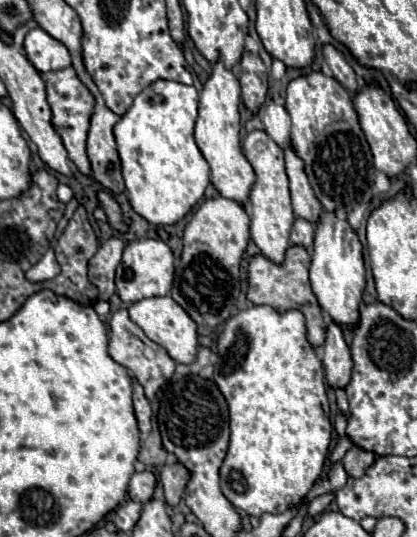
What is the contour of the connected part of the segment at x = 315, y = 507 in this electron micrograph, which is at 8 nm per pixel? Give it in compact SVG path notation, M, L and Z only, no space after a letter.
M327 493L314 498L309 504L307 516L315 517L323 513L332 502L334 496L333 493Z

